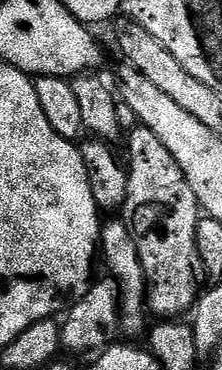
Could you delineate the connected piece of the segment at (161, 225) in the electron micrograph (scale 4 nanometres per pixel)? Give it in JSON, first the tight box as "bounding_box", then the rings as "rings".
{"bounding_box":[123,124,199,320],"rings":[[[138,124],[128,131],[127,138],[129,183],[123,214],[126,214],[124,217],[135,240],[135,248],[139,248],[139,260],[143,264],[147,287],[147,310],[150,315],[158,314],[158,319],[177,320],[196,307],[199,297],[197,197],[183,176],[183,168],[175,164],[175,156],[163,148],[163,140],[159,140],[151,128]]]}

